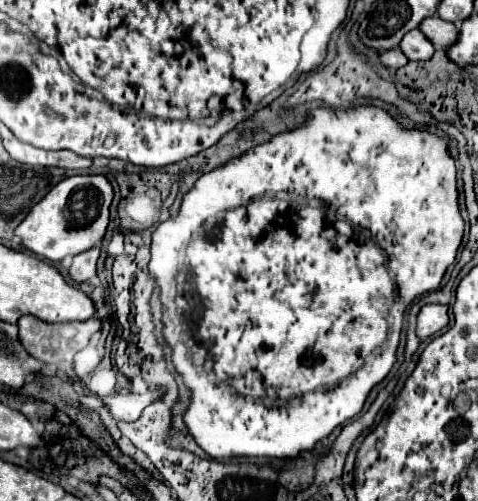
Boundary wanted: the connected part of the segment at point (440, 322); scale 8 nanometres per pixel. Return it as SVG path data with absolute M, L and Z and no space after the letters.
M424 305L422 311L418 313L416 333L424 341L424 339L436 335L438 331L442 331L448 325L448 321L450 321L448 305Z

